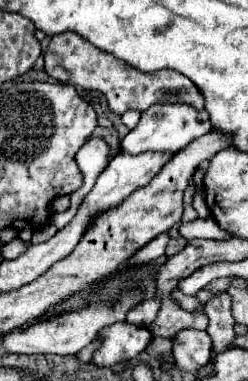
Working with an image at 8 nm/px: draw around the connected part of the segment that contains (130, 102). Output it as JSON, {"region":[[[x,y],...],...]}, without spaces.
{"region":[[[67,32],[61,36],[53,36],[45,56],[43,56],[43,70],[53,76],[55,80],[63,84],[71,84],[81,90],[97,90],[107,98],[107,106],[111,112],[123,116],[127,110],[139,110],[145,112],[153,104],[175,104],[175,102],[185,102],[195,106],[197,110],[203,108],[203,94],[199,88],[183,74],[175,70],[159,70],[155,74],[143,74],[137,72],[133,66],[117,60],[115,56],[109,56],[107,52],[101,52],[99,48],[93,48],[85,38]]]}

